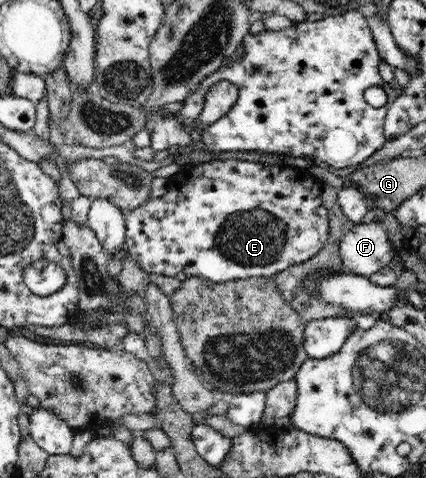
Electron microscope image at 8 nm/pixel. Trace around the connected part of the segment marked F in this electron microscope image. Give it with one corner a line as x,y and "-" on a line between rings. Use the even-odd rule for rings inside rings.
377,221
356,223
339,246
342,264
353,274
369,277
393,262
400,248
391,245
387,230

